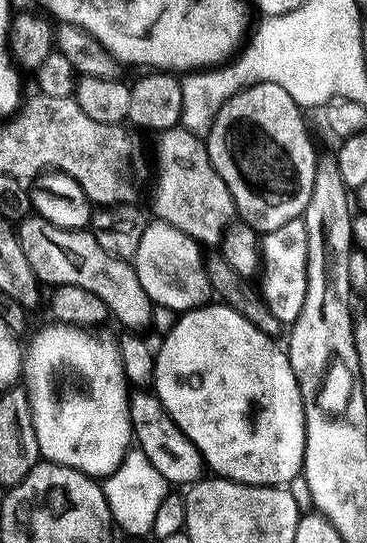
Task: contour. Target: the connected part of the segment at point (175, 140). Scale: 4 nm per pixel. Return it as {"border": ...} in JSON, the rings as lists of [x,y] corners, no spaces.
{"border":[[[181,125],[161,132],[157,139],[158,175],[166,182],[166,187],[154,191],[153,214],[190,235],[199,245],[217,248],[236,212],[228,185],[224,185],[220,173],[216,173],[205,142]]]}

